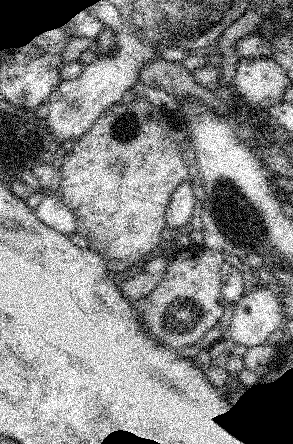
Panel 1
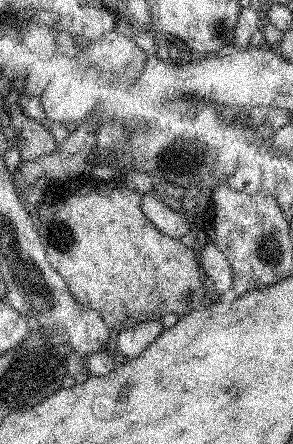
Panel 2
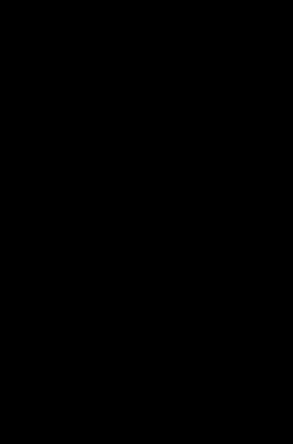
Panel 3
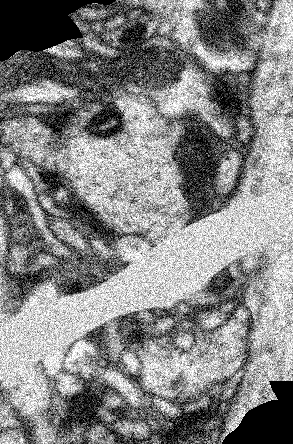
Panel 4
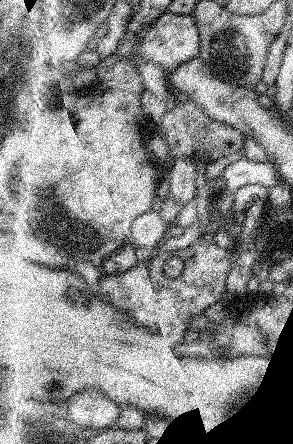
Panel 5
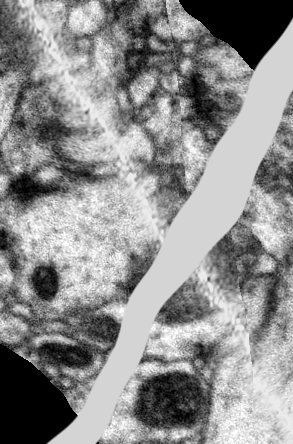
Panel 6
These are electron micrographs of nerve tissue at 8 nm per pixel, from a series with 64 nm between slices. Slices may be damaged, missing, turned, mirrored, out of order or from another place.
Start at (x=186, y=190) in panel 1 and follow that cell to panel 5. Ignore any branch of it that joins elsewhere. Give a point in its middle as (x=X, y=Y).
(x=146, y=229)

